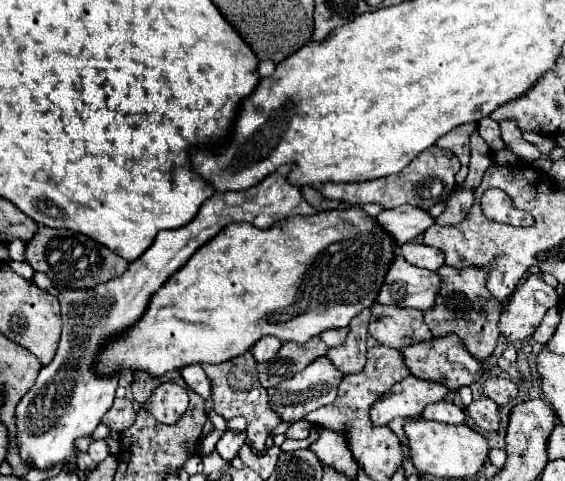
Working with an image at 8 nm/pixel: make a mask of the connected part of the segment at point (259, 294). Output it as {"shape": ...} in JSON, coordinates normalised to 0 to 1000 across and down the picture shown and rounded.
{"shape":[[[639,430],[589,435],[543,451],[526,447],[476,476],[455,476],[434,464],[402,468],[377,501],[366,501],[349,518],[281,609],[271,609],[257,659],[250,659],[214,709],[200,709],[200,717],[172,742],[168,775],[196,784],[200,775],[232,767],[235,775],[260,771],[271,775],[271,784],[285,784],[342,755],[363,759],[405,751],[409,742],[441,730],[469,696],[483,696],[501,713],[540,713],[575,684],[614,680],[628,655],[664,630],[685,568],[681,559],[688,559],[699,530],[703,518],[692,493],[685,493]]]}

